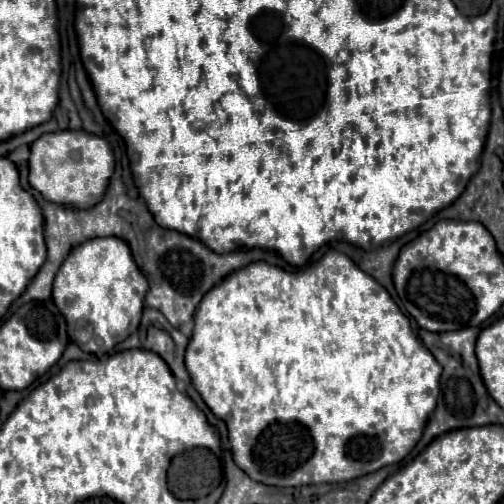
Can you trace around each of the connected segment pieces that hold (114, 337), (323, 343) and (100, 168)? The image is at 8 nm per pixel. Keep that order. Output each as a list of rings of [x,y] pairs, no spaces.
[[[97,237],[77,245],[63,261],[53,283],[53,301],[67,319],[71,341],[83,351],[100,357],[135,333],[147,289],[147,279],[133,261],[125,241],[117,237]]]
[[[329,251],[313,267],[297,273],[289,273],[281,267],[257,261],[227,275],[219,285],[215,285],[215,289],[211,289],[211,293],[203,297],[199,309],[195,311],[195,329],[185,353],[185,367],[203,401],[219,419],[227,423],[233,459],[237,467],[241,467],[251,479],[263,485],[277,487],[351,481],[373,473],[385,465],[401,461],[421,439],[423,427],[429,415],[435,411],[437,397],[441,393],[441,365],[417,339],[409,319],[401,313],[401,309],[381,283],[377,283],[371,275],[363,273],[345,253],[339,251]]]
[[[87,131],[45,133],[31,145],[29,183],[47,201],[53,203],[71,205],[77,209],[95,207],[105,195],[113,171],[115,171],[115,159],[109,143]]]

